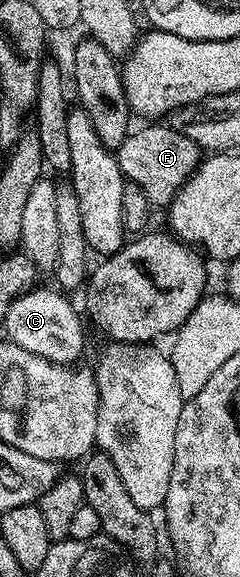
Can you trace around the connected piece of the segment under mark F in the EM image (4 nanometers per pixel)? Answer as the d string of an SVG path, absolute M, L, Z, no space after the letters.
M165 123L147 124L150 124L147 128L135 127L127 132L124 142L116 150L118 165L129 183L144 190L151 205L168 206L176 193L182 189L187 178L202 163L204 153L196 146L196 142L192 142L192 138L184 138L184 134L172 130Z

